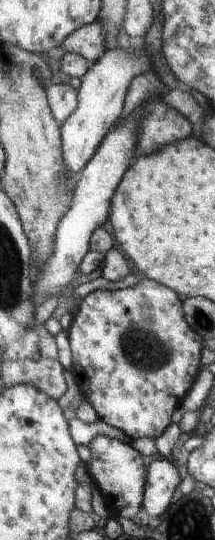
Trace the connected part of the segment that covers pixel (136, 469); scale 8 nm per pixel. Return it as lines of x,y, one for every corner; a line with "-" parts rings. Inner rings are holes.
96,436
90,444
92,458
88,460
88,470
92,480
105,502
112,506
117,516
124,516
128,520
134,520
144,500
144,488
146,488
146,466
144,466
143,454
140,454
128,439
111,439
106,436

